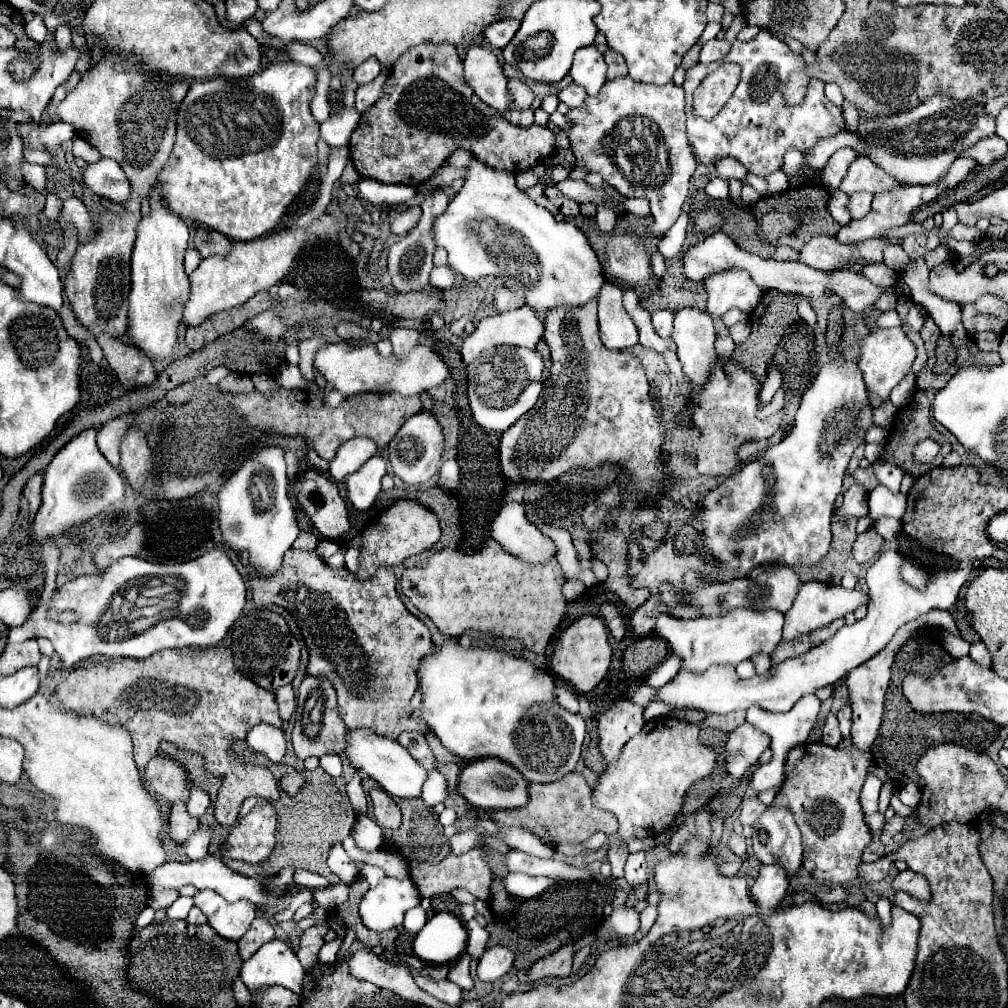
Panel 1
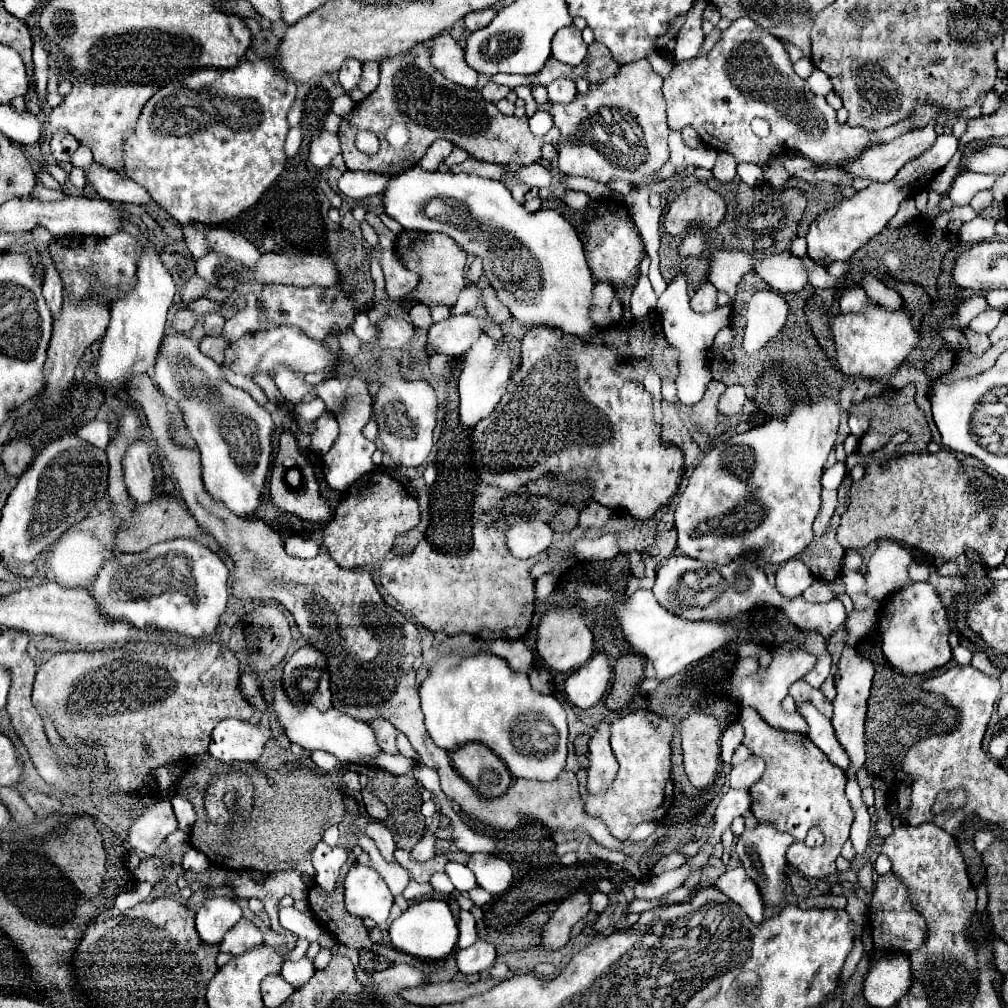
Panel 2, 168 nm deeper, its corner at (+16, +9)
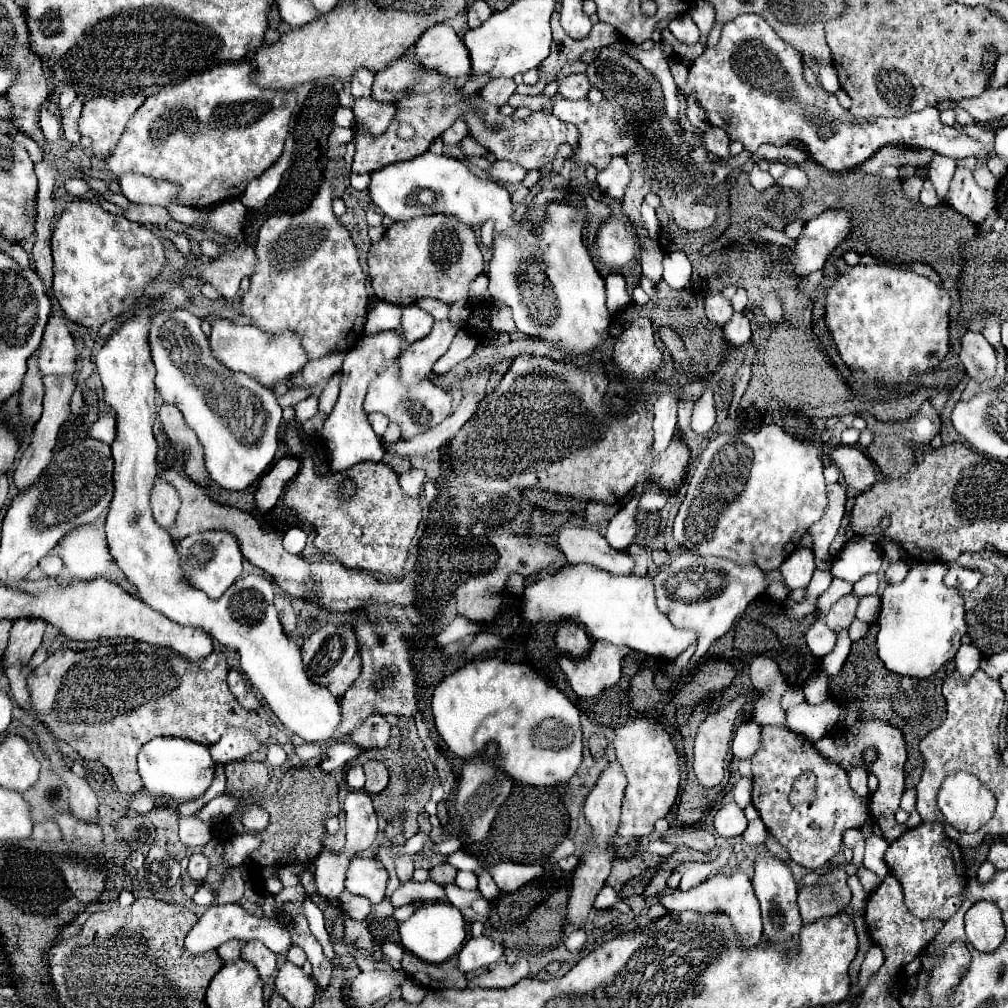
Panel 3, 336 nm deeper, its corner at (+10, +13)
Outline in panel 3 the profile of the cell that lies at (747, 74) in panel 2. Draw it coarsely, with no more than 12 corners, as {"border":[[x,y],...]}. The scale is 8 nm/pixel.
{"border":[[754,13],[680,93],[754,153],[848,171],[884,145],[988,157],[936,107],[856,121]]}

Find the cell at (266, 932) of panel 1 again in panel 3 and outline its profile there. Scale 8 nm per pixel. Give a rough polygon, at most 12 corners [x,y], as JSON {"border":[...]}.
{"border":[[248,941],[242,959],[258,969],[264,995],[274,991],[276,953]]}

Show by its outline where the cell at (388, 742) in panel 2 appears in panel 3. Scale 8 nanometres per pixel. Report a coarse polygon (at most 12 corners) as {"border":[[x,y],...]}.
{"border":[[370,715],[350,731],[350,741],[362,749],[386,747],[390,723]]}

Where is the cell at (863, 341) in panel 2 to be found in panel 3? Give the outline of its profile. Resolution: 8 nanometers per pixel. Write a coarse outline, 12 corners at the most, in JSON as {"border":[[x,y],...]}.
{"border":[[854,265],[826,295],[844,363],[904,385],[948,351],[950,295]]}

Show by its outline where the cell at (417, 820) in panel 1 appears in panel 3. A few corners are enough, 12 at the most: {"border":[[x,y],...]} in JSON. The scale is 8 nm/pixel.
{"border":[[400,717],[386,749],[357,762],[386,763],[386,791],[372,795],[376,813],[400,811],[404,837],[440,783],[412,717]]}

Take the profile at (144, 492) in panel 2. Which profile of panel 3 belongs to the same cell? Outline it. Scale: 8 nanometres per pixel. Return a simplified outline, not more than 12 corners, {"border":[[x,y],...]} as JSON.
{"border":[[158,479],[152,495],[156,523],[172,527],[180,509],[178,491]]}

